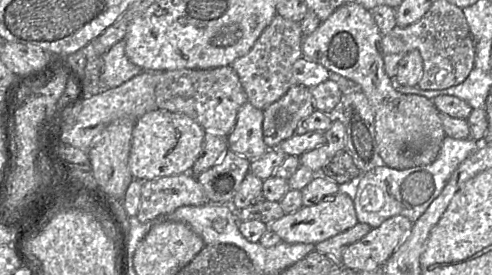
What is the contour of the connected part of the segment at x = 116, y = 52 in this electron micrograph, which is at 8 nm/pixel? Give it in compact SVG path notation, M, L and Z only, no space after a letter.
M123 38L103 56L101 91L117 88L141 72L142 69L127 58Z

